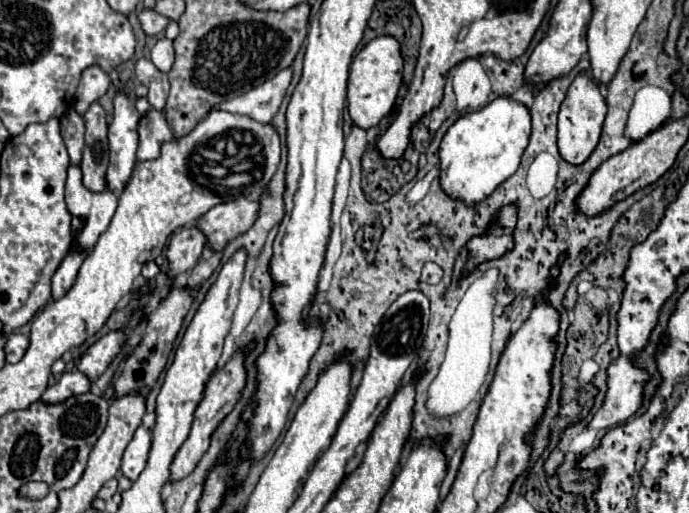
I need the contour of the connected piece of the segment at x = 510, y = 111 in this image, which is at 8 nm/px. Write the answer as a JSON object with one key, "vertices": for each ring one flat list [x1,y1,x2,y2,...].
{"vertices":[[496,97,478,111,462,115,444,135,440,145,440,185,466,205,474,205,488,197,502,181,506,181,520,165,520,157,530,139,532,117,524,103,512,97]]}

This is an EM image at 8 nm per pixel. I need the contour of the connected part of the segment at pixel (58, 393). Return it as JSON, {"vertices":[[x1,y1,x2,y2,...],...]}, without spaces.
{"vertices":[[68,371,62,373,60,381,48,387,42,395,44,403,62,403,64,399,72,395,82,395,90,391,90,381,80,373,80,371]]}

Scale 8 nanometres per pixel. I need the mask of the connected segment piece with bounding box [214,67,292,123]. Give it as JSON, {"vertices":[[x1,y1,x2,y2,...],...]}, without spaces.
{"vertices":[[292,67,280,71,270,81,264,81,262,85,250,89,248,93,242,93,230,101,216,105,214,109,250,115,258,123,270,123,278,113,280,103,284,101,290,81,292,81]]}

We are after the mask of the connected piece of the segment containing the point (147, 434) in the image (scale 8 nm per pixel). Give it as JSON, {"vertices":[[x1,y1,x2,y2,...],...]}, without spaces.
{"vertices":[[140,425,134,433,134,439,128,443,124,457,122,457,122,473,130,481,136,481,138,475,142,473,142,469,146,467,150,443,152,443,152,431,148,427]]}

